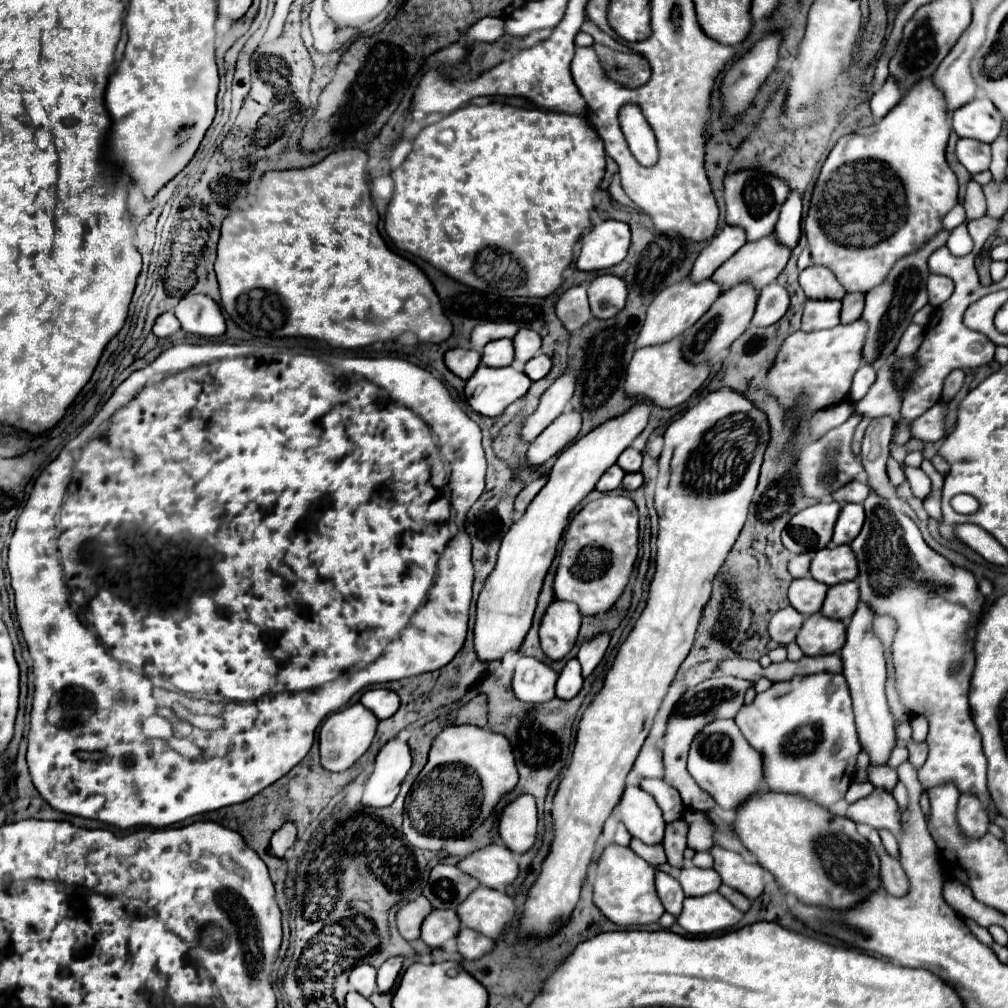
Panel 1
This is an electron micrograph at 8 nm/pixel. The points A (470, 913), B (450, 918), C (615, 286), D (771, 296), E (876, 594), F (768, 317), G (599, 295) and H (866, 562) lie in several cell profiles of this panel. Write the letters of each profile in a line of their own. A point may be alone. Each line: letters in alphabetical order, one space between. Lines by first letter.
A
B
C G
D F
E H

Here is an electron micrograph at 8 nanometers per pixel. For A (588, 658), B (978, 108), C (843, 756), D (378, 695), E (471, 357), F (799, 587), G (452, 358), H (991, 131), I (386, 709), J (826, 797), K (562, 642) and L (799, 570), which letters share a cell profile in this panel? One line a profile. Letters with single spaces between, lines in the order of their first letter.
A
B H
C J
D I
E G
F
K
L

